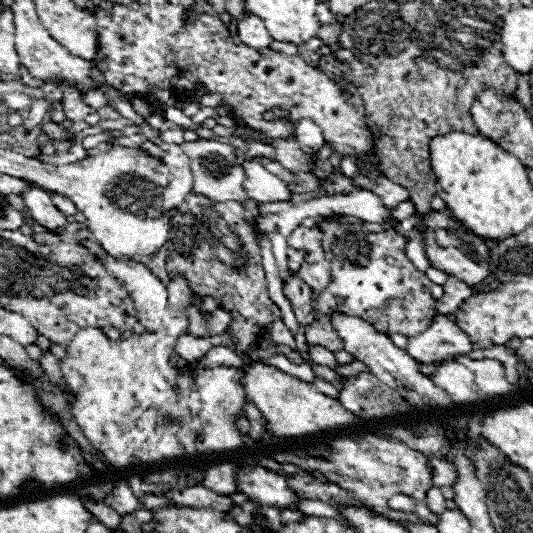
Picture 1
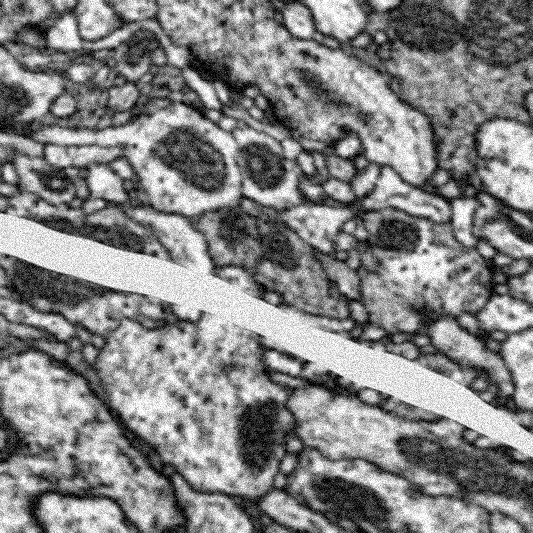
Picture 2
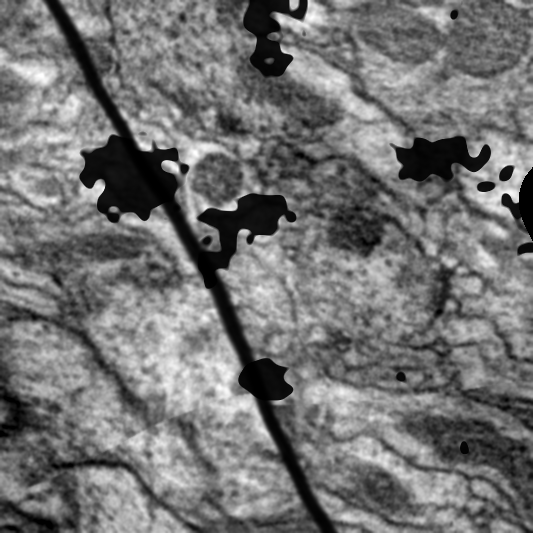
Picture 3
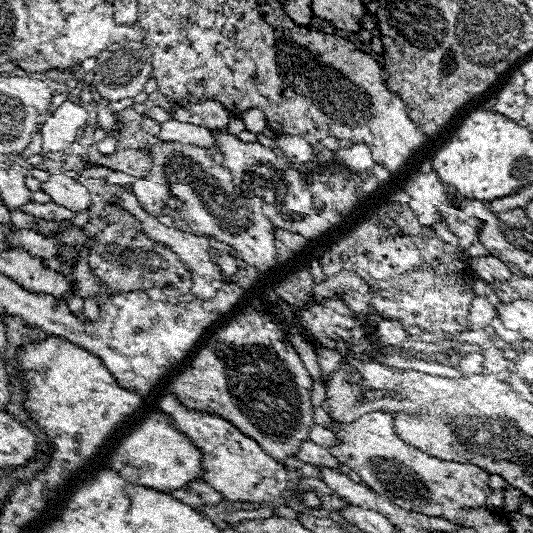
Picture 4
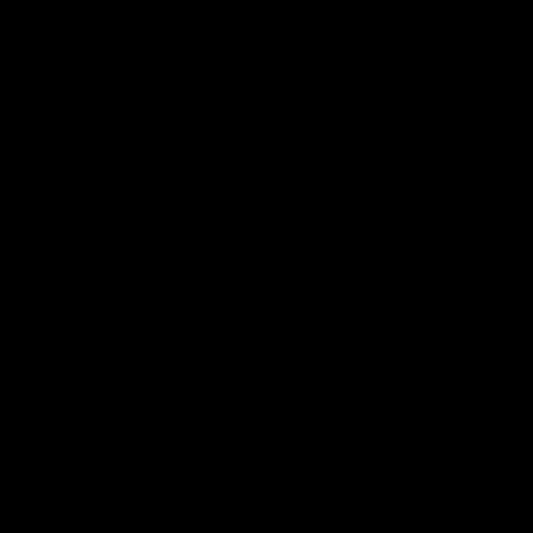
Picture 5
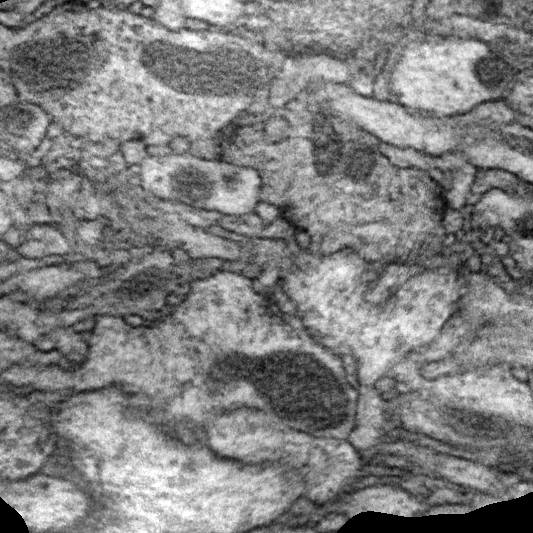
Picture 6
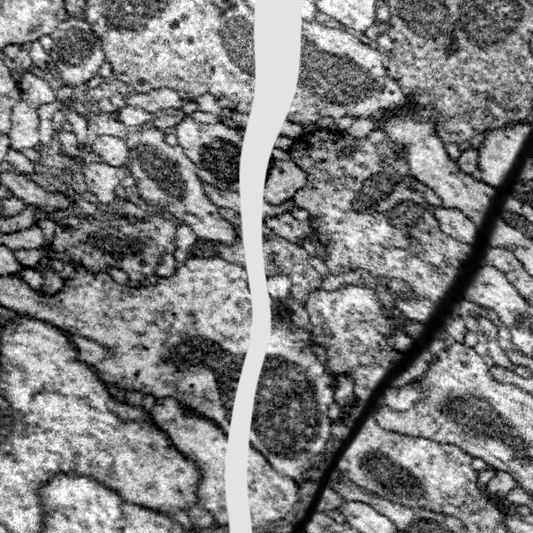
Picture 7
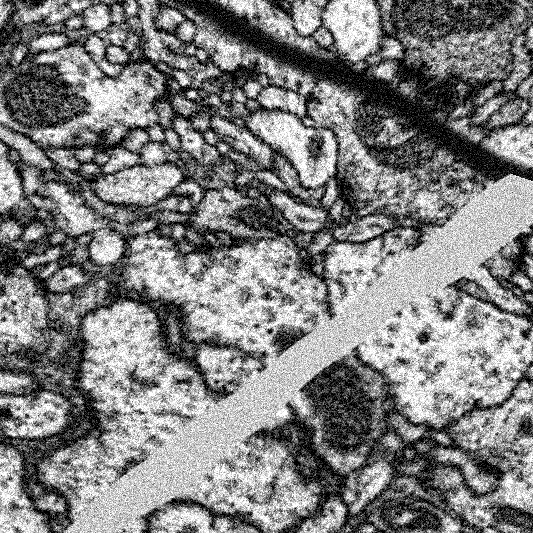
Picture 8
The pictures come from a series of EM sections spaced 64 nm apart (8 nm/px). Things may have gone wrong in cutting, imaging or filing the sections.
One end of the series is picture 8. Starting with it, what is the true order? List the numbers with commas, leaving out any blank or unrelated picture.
8, 6, 7, 4, 3, 2, 1

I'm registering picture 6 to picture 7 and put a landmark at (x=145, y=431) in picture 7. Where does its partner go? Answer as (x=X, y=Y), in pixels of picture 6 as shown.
(x=215, y=469)

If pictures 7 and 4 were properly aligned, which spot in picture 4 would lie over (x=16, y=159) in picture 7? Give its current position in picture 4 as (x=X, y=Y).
(x=45, y=166)

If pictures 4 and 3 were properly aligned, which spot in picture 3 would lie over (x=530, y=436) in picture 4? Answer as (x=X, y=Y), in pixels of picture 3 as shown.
(x=508, y=439)

